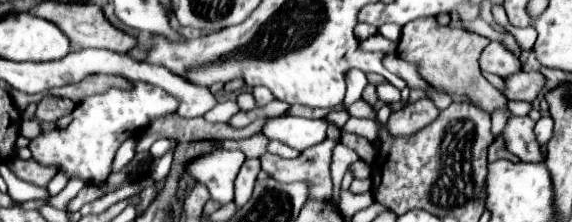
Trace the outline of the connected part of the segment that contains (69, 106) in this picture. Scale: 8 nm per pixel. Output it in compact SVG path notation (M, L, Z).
M48 95L48 97L44 97L44 99L38 103L36 117L42 119L42 121L56 121L56 119L68 115L74 107L76 107L76 103L74 103L72 99Z

